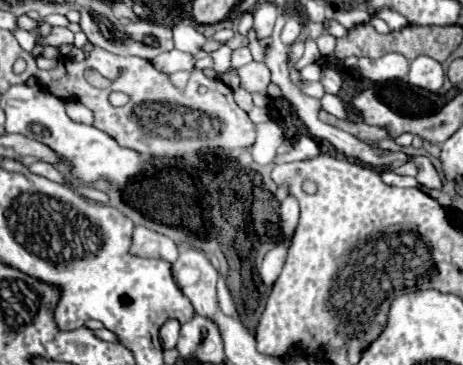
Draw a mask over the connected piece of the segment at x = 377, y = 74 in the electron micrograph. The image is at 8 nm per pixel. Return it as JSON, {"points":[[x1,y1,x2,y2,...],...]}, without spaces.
{"points":[[386,54,382,58,360,58,356,70,364,78,372,82,386,82,386,80,406,80,408,76,408,60,402,54]]}

